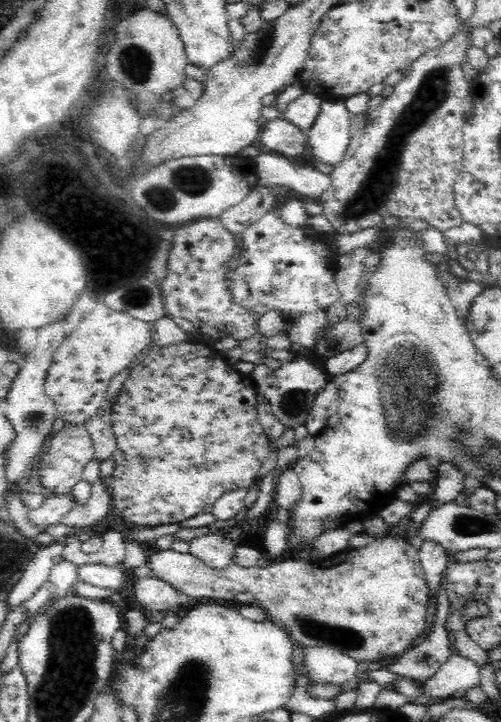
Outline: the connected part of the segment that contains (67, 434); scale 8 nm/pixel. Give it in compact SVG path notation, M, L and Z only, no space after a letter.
M63 424L62 430L51 439L50 451L41 455L41 482L54 496L73 496L72 487L82 481L84 468L93 460L95 449L88 429L80 425Z

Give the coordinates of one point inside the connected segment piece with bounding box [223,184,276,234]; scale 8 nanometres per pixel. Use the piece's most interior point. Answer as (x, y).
(261, 199)

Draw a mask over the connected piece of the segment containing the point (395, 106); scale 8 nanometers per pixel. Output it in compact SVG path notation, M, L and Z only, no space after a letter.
M460 32L452 41L445 42L438 48L429 50L426 54L417 58L412 64L406 68L403 77L400 82L397 82L393 87L392 94L386 97L384 102L376 108L369 109L367 117L364 116L352 116L351 124L351 141L344 154L344 158L334 166L332 172L329 174L331 178L331 185L328 190L322 193L320 198L321 213L328 218L332 226L336 231L334 233L351 233L358 232L359 230L366 230L366 228L372 228L373 226L383 227L384 218L386 216L394 215L396 218L406 218L412 220L414 218L427 222L429 226L444 232L445 230L460 226L463 223L462 213L456 209L456 203L454 200L454 184L456 182L456 176L460 174L460 168L462 168L462 156L464 140L462 140L462 126L464 126L464 111L462 111L462 103L464 98L470 96L471 85L466 76L464 76L464 68L462 63L467 56L467 50L472 46L473 34L467 32Z

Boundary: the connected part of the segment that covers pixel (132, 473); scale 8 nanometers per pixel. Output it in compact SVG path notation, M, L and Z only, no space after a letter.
M183 338L180 343L162 347L154 346L146 358L130 370L128 380L120 388L120 394L118 394L116 402L110 406L112 428L117 439L117 450L112 458L116 464L112 475L113 510L118 512L121 519L133 524L154 527L159 524L180 523L199 514L212 513L214 504L226 492L250 489L255 486L258 480L257 474L272 452L270 449L271 438L266 435L264 427L260 424L259 414L255 407L257 394L257 388L251 375L244 375L236 371L216 349L210 350L208 346L193 343L186 338Z

